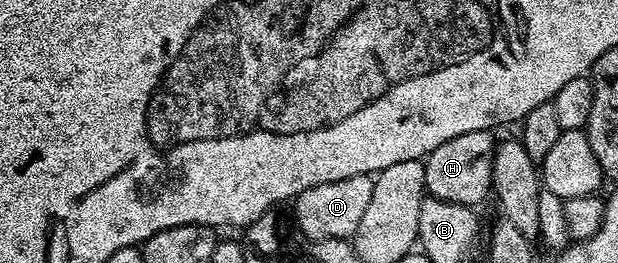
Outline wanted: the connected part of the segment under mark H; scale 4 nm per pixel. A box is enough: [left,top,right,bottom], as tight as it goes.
[423,131,497,208]

